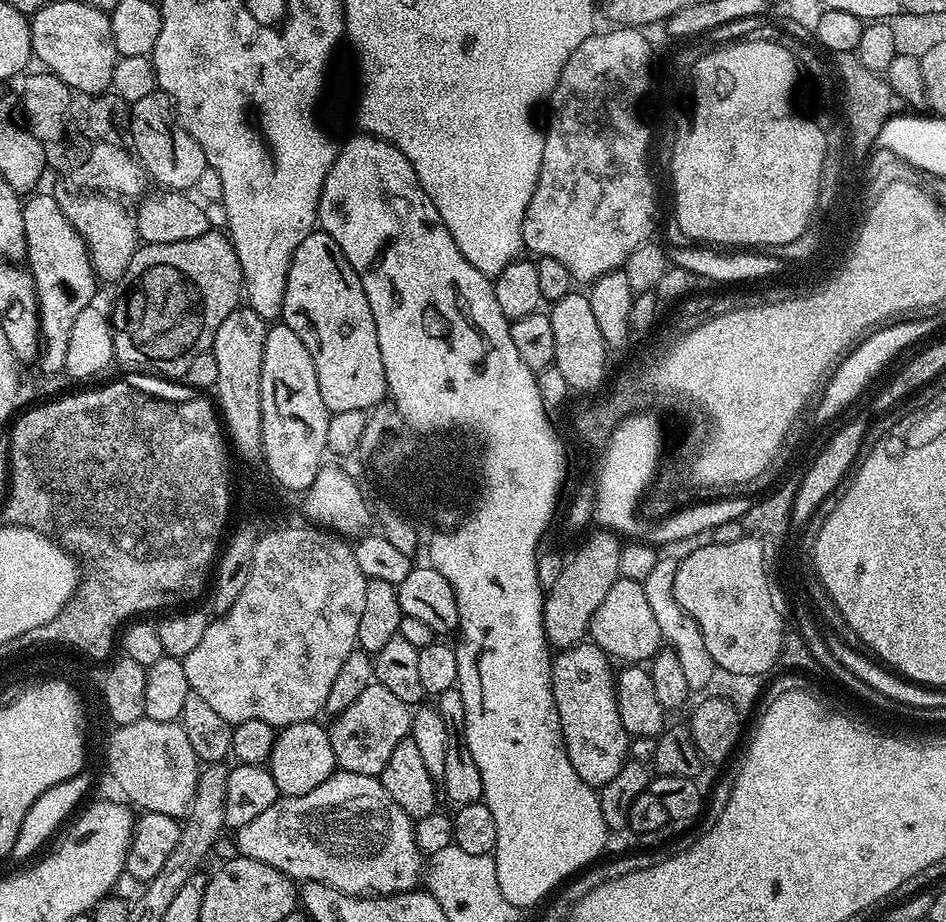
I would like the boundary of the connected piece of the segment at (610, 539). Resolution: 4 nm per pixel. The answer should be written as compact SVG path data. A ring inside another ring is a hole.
M596 530L596 533L573 554L564 560L558 582L546 589L544 597L544 634L553 649L571 648L581 643L588 636L590 618L598 606L602 606L602 598L610 594L610 586L621 579L618 558L622 540L619 535L608 530Z

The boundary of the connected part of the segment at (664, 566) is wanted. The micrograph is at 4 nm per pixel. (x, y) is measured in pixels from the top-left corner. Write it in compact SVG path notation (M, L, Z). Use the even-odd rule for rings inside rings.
M657 559L654 570L646 574L642 581L646 590L646 602L650 602L650 610L654 614L654 619L658 622L658 630L663 643L669 649L676 652L679 665L682 666L683 676L685 676L692 690L704 688L712 680L712 675L717 675L716 663L710 658L710 650L706 650L706 642L702 639L699 626L678 606L678 598L674 598L674 574L676 573L677 561Z

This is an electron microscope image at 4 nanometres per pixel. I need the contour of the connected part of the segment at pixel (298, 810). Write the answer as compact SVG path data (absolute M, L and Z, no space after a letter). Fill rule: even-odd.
M337 770L322 786L314 786L310 794L280 796L246 826L235 829L235 851L246 858L266 862L293 882L313 880L334 886L351 896L393 896L396 892L410 892L421 883L426 860L416 844L416 829L411 816L386 794L379 778Z

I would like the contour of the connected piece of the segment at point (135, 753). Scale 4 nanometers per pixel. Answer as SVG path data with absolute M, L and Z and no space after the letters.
M145 718L121 724L111 730L112 737L108 740L108 768L112 771L117 786L124 791L123 799L145 812L187 817L192 809L202 765L181 724L154 722Z

